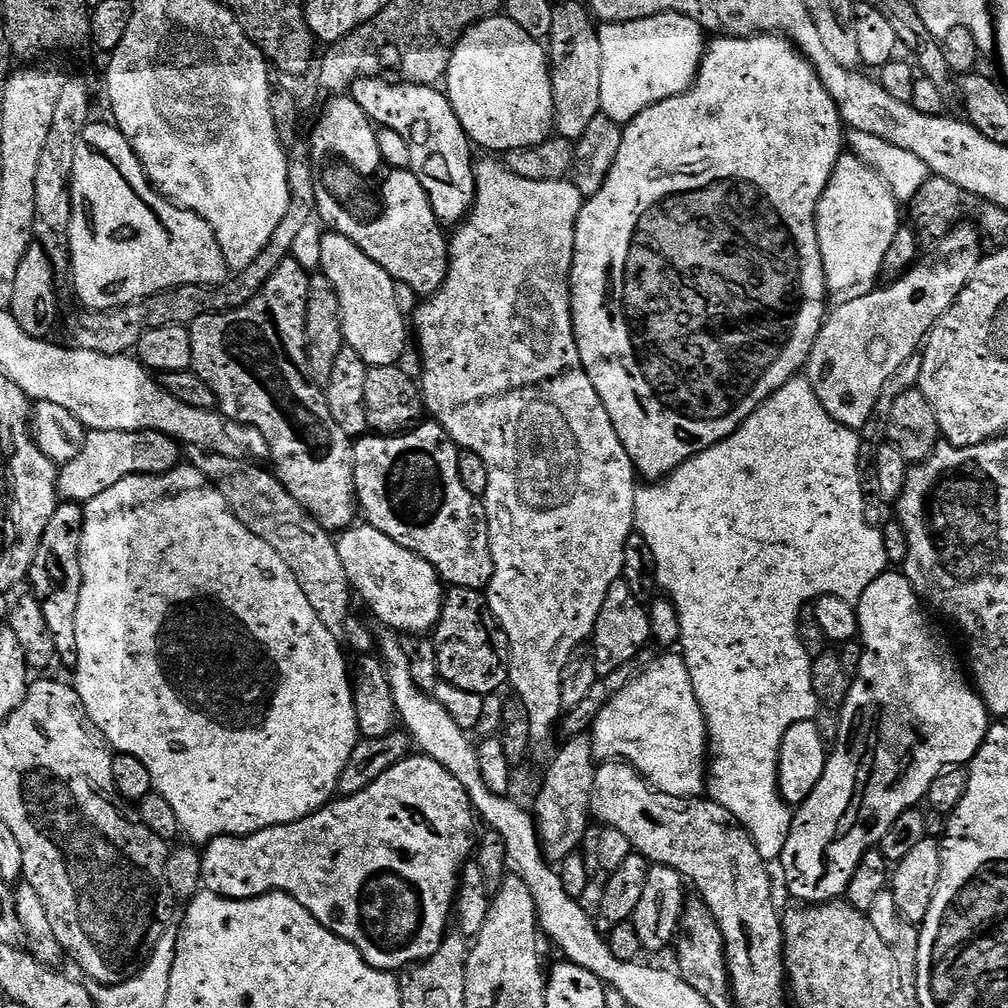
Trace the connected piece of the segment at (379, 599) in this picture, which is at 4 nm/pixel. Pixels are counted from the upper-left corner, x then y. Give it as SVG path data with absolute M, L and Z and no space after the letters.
M367 522L339 533L336 549L353 593L368 603L369 610L384 623L385 629L397 634L428 634L435 629L442 614L446 588L430 562L398 546L398 542L386 538L382 530L371 528Z

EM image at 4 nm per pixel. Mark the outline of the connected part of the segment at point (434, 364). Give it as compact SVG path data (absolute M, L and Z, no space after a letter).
M488 158L492 160L479 161L476 164L476 197L472 203L472 211L468 213L467 218L461 224L455 225L454 231L451 233L448 241L448 273L446 280L442 282L442 286L432 296L421 299L418 307L414 313L416 319L416 328L414 324L414 340L420 343L420 360L424 363L424 380L422 379L422 395L424 398L424 407L427 415L431 417L435 423L440 424L445 430L446 434L450 434L450 438L456 444L457 448L478 454L478 458L482 458L482 462L486 462L486 470L490 470L490 486L486 486L486 494L482 497L484 501L484 509L486 510L486 518L488 519L488 533L490 534L490 554L494 562L494 574L492 581L488 584L486 595L488 597L488 605L494 614L494 618L500 624L500 629L506 634L508 639L508 678L510 681L510 688L513 688L515 695L522 702L522 706L526 706L526 711L530 713L530 734L533 741L540 742L540 740L548 740L552 736L552 727L557 727L558 721L562 716L562 670L572 659L576 648L580 643L587 641L591 637L594 626L598 622L598 610L602 610L602 602L606 602L606 590L610 590L610 586L614 586L616 580L621 579L624 570L624 551L626 550L626 538L630 538L634 534L634 525L636 519L634 518L634 498L636 497L636 489L638 487L638 473L636 468L630 462L630 454L626 454L626 446L622 446L622 442L618 439L618 434L614 431L614 422L610 422L610 414L606 414L606 406L602 406L602 398L598 398L598 390L594 390L594 382L590 382L590 378L586 374L586 370L582 366L582 358L578 354L578 342L574 338L574 326L572 325L572 263L574 262L574 234L576 233L576 219L580 213L580 208L584 204L585 197L580 195L578 189L574 187L571 179L565 178L562 180L547 180L546 182L530 182L526 178L518 178L518 174L514 174L511 170L503 164L499 159Z

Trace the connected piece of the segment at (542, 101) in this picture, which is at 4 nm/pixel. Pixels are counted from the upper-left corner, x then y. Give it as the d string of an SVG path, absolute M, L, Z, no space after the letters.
M503 14L475 24L465 32L448 63L447 84L446 95L454 106L454 114L458 122L462 122L462 130L477 149L489 148L492 151L489 153L503 154L519 148L533 148L553 135L554 94L545 45L530 38L522 26Z

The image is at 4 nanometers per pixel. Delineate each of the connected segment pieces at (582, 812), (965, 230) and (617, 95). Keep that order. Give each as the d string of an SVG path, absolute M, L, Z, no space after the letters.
M570 736L563 741L565 744L556 752L552 765L544 774L544 782L540 786L540 793L536 796L536 832L540 836L540 847L544 849L544 858L549 862L563 862L567 856L574 854L583 845L585 836L589 835L588 820L592 816L592 791L594 790L594 774L598 761L592 749L592 737Z
M961 222L933 247L936 249L928 257L917 259L901 280L877 287L875 292L854 298L854 302L837 304L825 315L806 375L830 418L847 428L864 430L876 412L876 403L884 396L888 379L921 351L932 327L954 306L958 294L971 280L982 258L980 240L979 228Z
M663 12L650 18L627 20L621 24L601 23L598 28L598 44L599 40L600 64L598 64L598 71L602 74L600 111L621 126L627 126L631 120L638 118L638 114L642 114L642 110L687 90L696 79L696 73L700 70L700 60L706 51L704 29L698 22L677 12Z

